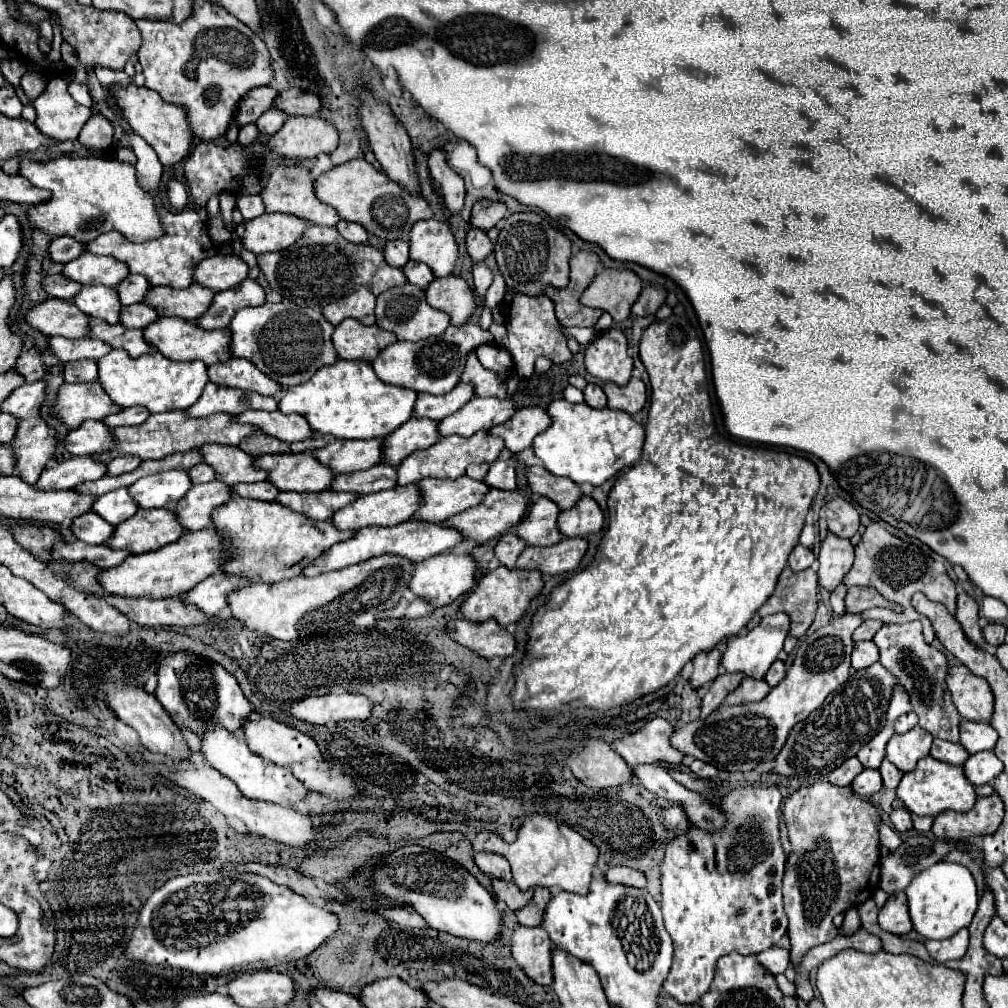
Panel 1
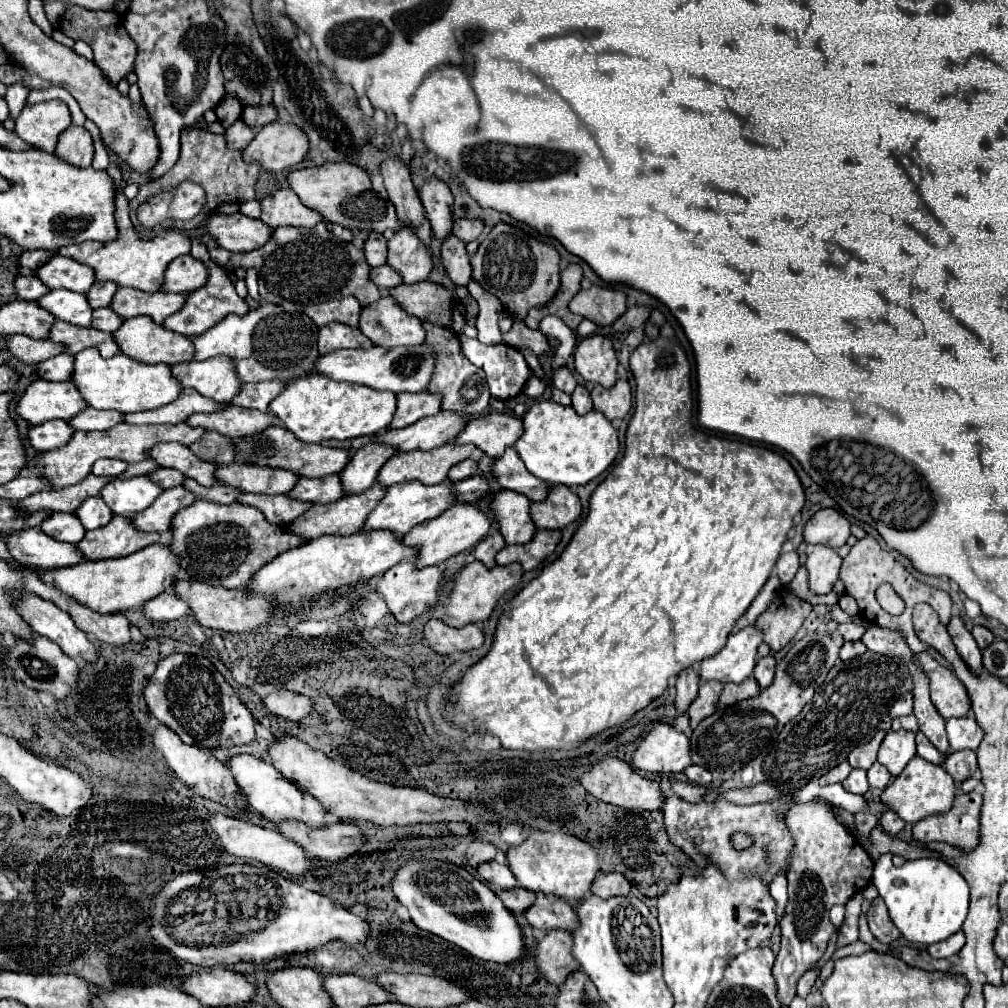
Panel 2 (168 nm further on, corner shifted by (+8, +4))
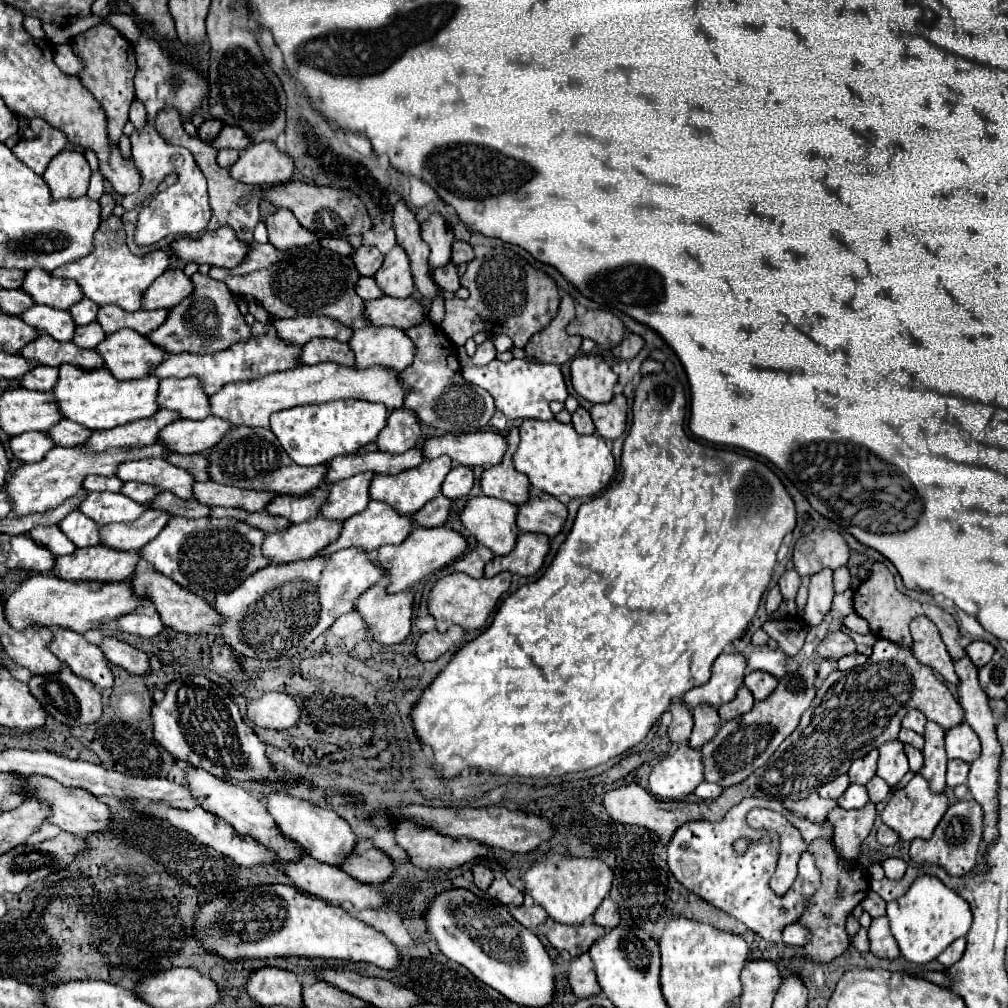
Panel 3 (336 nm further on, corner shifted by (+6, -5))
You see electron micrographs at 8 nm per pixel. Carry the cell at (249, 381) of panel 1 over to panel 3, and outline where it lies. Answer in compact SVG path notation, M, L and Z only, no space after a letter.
M164 378L158 388L158 408L178 412L182 420L204 420L208 416L208 396L196 378Z

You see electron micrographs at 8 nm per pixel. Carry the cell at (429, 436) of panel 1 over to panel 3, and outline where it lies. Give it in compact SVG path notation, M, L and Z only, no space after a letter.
M358 474L356 478L346 478L344 482L332 484L328 488L328 498L320 508L320 514L326 520L344 522L350 516L364 510L364 506L368 506L370 500L368 494L370 480L372 474Z

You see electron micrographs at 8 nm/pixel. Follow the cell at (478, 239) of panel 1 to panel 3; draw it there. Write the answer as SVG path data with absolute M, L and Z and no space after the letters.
M448 264L448 266L442 266L440 270L434 270L434 272L432 272L432 278L434 278L436 286L440 286L442 290L456 292L456 290L460 288L458 270L456 270L456 266L452 266L452 264Z

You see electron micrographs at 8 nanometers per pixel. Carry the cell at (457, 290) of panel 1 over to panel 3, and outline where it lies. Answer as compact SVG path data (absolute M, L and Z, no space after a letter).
M382 296L380 300L370 300L364 304L364 318L372 326L394 326L408 330L428 318L422 306L414 298L392 298Z

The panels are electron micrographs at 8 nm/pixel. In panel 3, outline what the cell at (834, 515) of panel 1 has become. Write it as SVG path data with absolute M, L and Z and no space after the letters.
M814 530L808 536L802 536L794 544L794 570L800 574L800 578L812 576L824 568L836 570L840 566L846 566L850 558L850 550L844 542L844 538L834 530Z

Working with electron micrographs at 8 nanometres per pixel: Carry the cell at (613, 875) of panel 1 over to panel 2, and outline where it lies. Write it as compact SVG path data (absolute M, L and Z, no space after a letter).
M600 873L592 883L592 893L606 899L614 895L628 895L632 889L630 881L622 877L622 873Z

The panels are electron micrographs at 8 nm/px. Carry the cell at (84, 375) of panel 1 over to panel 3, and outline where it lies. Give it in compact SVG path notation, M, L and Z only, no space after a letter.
M36 366L32 370L28 370L22 378L20 378L20 386L26 390L38 390L38 392L50 392L52 386L56 384L56 374L58 368L50 368L50 366Z

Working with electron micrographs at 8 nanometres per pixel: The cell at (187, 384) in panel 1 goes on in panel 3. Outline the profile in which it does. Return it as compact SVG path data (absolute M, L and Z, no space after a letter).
M58 366L58 382L52 392L56 406L64 418L88 430L108 430L156 414L156 390L156 376L138 380L116 380L106 368L80 370L76 366Z

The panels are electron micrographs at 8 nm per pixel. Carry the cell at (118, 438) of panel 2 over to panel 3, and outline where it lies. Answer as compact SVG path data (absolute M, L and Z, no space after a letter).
M152 444L148 450L104 450L104 452L86 452L80 446L74 448L52 448L38 464L22 464L12 478L4 484L4 492L8 494L8 500L12 502L12 514L14 516L28 516L28 514L42 514L66 498L76 496L82 490L82 480L90 474L98 476L112 476L112 470L120 462L126 462L128 458L146 458L146 456L158 456L166 458L168 450Z

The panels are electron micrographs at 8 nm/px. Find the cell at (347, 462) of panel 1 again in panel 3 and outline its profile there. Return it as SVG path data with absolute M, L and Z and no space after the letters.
M232 426L230 432L224 434L224 438L206 454L208 458L208 476L212 482L236 486L242 490L264 490L274 494L308 494L308 490L314 490L320 486L320 478L324 478L324 466L296 466L288 454L284 454L284 448L280 442L276 442L276 436L268 428L250 428L250 426Z

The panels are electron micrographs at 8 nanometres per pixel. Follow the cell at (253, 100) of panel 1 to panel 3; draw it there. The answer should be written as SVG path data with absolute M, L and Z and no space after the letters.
M210 118L210 120L206 120L206 122L198 128L198 138L204 140L204 142L208 142L208 140L216 138L216 134L220 132L220 128L222 128L222 124L216 122L216 118Z

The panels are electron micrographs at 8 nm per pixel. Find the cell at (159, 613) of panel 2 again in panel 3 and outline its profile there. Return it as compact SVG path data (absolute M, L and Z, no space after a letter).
M144 602L136 610L120 616L116 622L118 622L120 632L144 636L144 638L156 636L162 630L160 616L156 616L156 610L152 610L152 606L148 606L148 602Z

